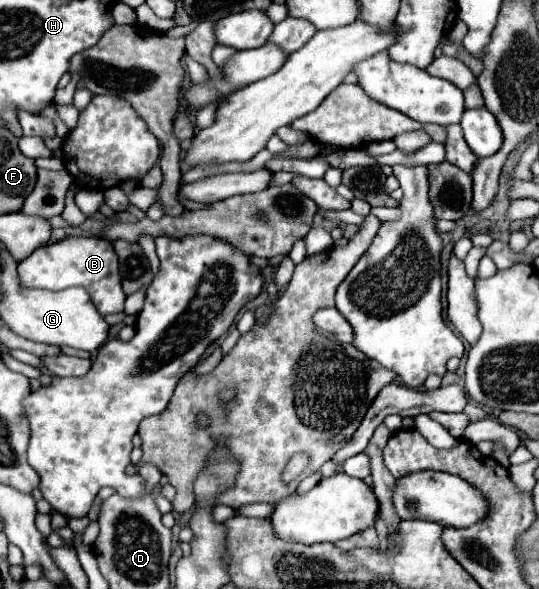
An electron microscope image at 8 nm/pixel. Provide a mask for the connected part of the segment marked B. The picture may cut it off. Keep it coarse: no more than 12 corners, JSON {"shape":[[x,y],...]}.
{"shape":[[67,237],[19,263],[27,289],[83,287],[101,315],[125,293],[109,241]]}

